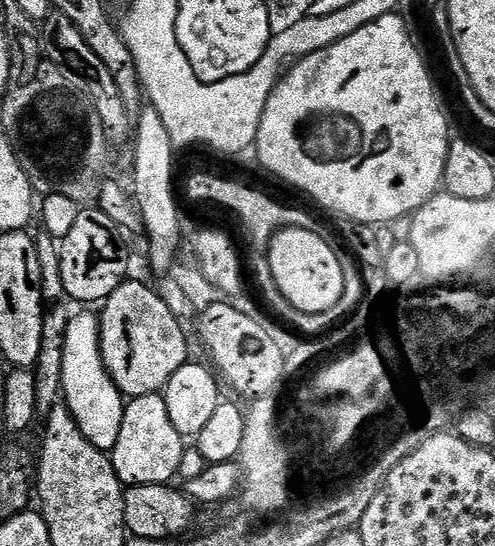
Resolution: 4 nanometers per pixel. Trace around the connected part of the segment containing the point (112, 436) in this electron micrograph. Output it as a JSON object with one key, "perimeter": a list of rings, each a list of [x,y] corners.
{"perimeter":[[[76,315],[69,322],[65,338],[65,362],[63,363],[62,399],[76,420],[81,434],[100,449],[109,454],[117,446],[117,437],[121,434],[125,397],[113,382],[109,370],[103,361],[101,342],[99,341],[99,316]]]}

